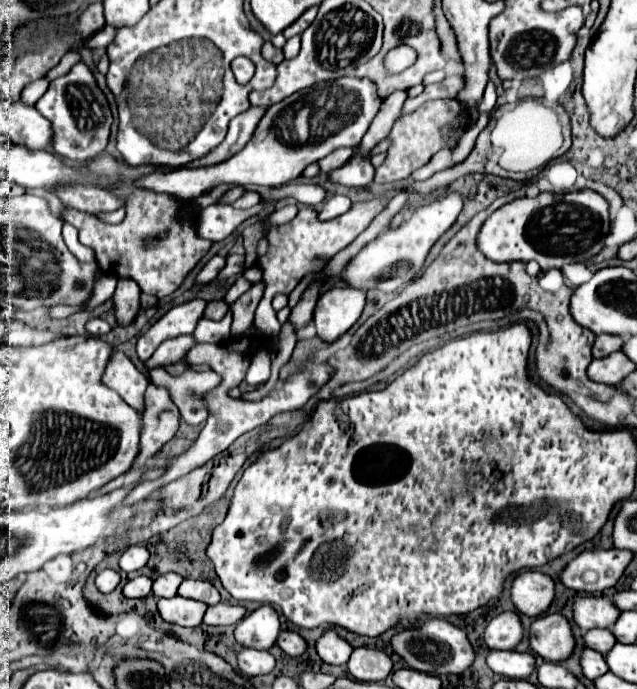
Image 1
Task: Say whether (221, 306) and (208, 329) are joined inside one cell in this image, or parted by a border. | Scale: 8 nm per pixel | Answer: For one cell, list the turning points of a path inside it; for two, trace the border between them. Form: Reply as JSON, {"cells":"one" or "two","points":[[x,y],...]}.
{"cells":"two","points":[[204,315],[206,315],[208,318],[211,318],[212,320],[218,321],[221,320],[228,313],[229,309]]}

